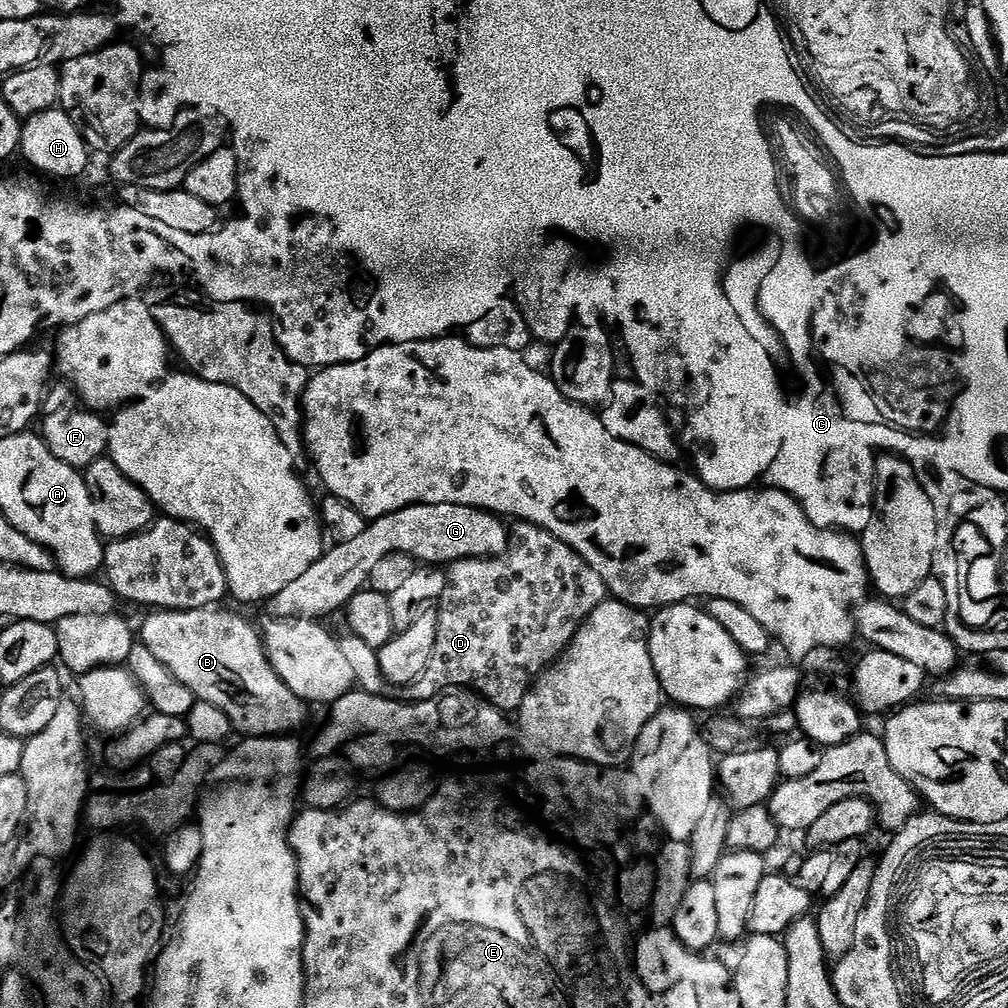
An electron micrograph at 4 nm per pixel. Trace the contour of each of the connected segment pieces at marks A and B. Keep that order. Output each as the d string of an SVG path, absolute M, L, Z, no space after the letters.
M46 454L36 492L28 492L28 502L20 502L20 508L12 508L9 521L28 538L42 545L64 575L92 578L97 575L96 571L101 571L106 544L94 522L88 487L83 475L57 456Z
M207 606L204 608L182 608L179 610L152 610L147 614L144 625L138 628L139 643L150 646L150 651L154 653L154 658L158 658L158 662L162 662L162 666L166 666L166 670L170 670L170 674L174 674L174 678L178 678L186 687L188 687L195 695L197 700L205 700L210 702L212 706L218 706L218 710L222 710L222 714L226 714L226 718L230 718L233 729L237 733L241 732L241 737L255 738L257 736L277 736L279 734L288 734L291 728L296 728L304 720L305 701L298 698L298 694L294 694L294 690L290 690L290 686L286 686L286 682L282 682L282 678L278 678L278 674L274 670L274 666L270 666L268 656L264 652L264 642L258 628L255 628L250 621L244 616L239 616L236 612L231 612L225 606Z

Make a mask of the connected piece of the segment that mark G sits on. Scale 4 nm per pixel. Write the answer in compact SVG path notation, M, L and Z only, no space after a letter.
M408 504L365 523L357 537L341 539L327 549L294 582L268 597L266 607L281 619L324 618L327 612L347 605L354 593L365 587L376 563L391 552L402 552L413 561L444 566L467 556L497 556L508 548L510 532L499 515L461 504Z

